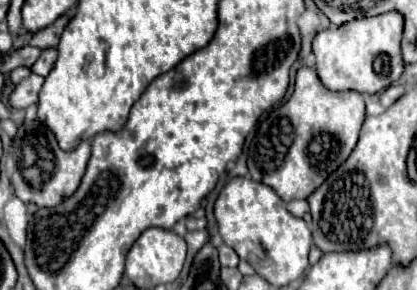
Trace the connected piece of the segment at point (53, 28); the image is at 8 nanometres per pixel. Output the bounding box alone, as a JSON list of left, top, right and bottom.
[29,16,69,50]

